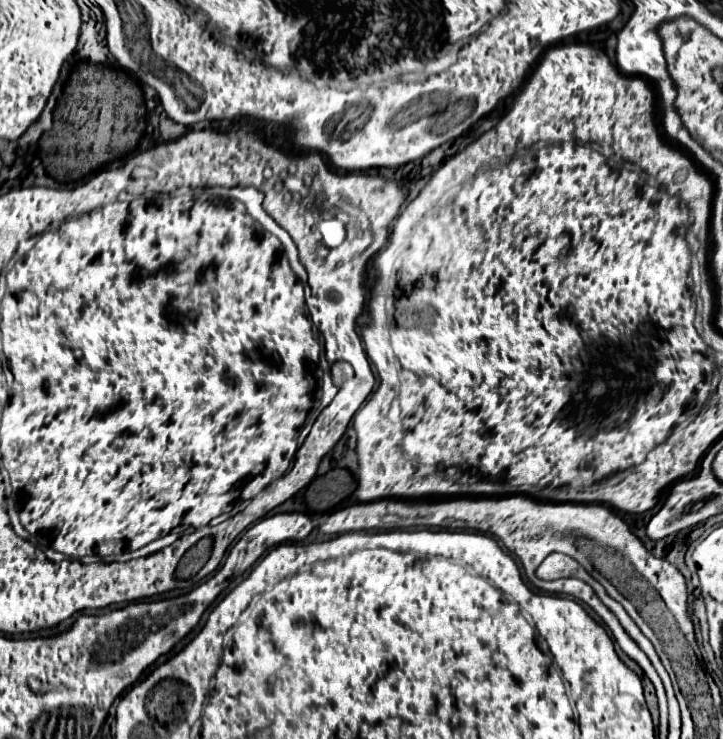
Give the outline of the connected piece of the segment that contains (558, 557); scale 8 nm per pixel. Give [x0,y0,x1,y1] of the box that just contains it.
[537,552,581,580]

